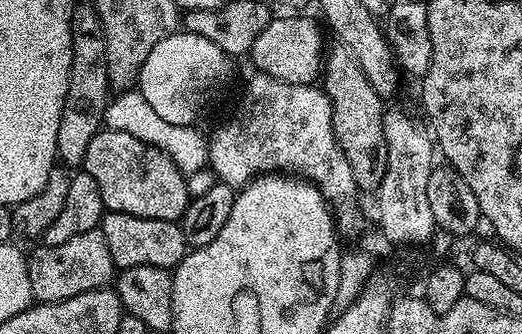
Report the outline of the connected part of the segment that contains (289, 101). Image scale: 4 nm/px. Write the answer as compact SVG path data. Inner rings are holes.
M250 71L241 92L241 101L226 124L221 124L208 137L208 167L217 175L218 181L240 190L250 180L266 174L277 174L284 170L300 179L308 180L321 191L321 196L335 209L335 227L342 237L353 236L361 228L361 212L353 199L357 196L359 177L353 173L350 153L342 148L333 129L333 104L324 87L316 83L288 84L271 78L266 72Z

